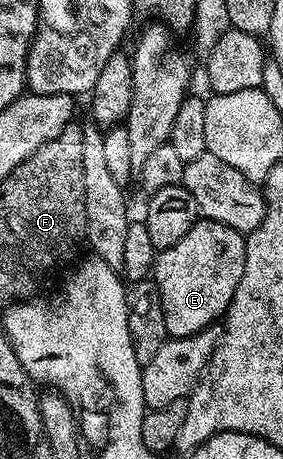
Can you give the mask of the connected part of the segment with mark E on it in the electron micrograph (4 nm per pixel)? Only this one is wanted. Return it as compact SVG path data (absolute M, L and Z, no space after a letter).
M199 219L180 239L180 243L172 243L172 247L161 250L157 254L152 280L158 287L158 294L164 307L164 323L170 337L187 337L199 333L202 329L211 328L214 320L221 318L232 303L232 295L236 295L236 287L240 287L240 275L244 275L244 259L246 258L246 237L228 227L224 223Z

